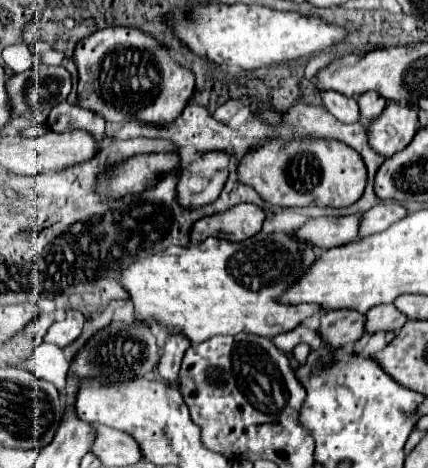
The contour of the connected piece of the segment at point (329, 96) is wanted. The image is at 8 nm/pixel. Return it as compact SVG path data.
M322 91L324 107L342 123L356 123L360 121L360 109L356 99L346 97L336 91Z

